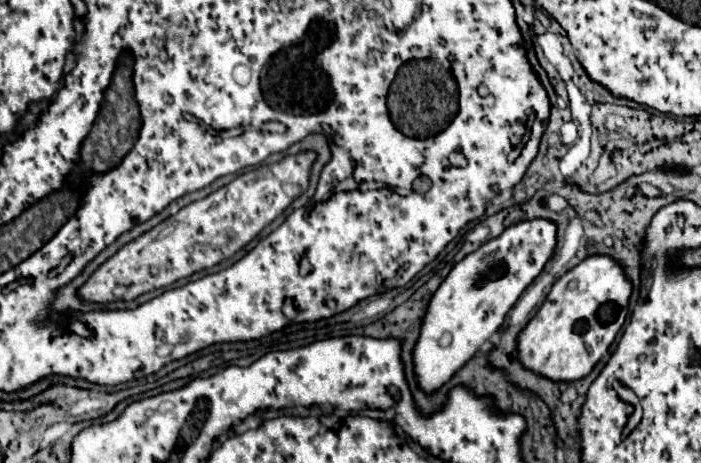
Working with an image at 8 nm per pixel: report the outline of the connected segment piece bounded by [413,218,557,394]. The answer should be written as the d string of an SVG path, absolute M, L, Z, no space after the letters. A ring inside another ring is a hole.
M541 218L525 220L525 222L509 226L501 236L485 242L479 250L471 252L469 256L465 256L461 262L457 262L453 266L453 270L447 274L447 278L441 282L441 286L435 290L435 294L431 296L431 300L427 304L425 320L421 322L419 340L413 348L415 378L417 378L419 388L425 394L433 394L443 384L447 384L451 380L451 376L457 370L461 370L475 356L477 348L481 348L481 344L489 342L491 334L497 332L497 328L503 324L507 312L513 308L513 304L517 302L521 292L541 274L543 266L553 256L555 244L557 244L557 226L553 222L541 220ZM443 336L451 336L451 344L439 344L439 340Z

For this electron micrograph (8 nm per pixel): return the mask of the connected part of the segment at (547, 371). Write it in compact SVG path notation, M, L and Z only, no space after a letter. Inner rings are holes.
M589 256L567 274L563 274L547 294L543 306L529 320L529 324L517 336L517 360L525 370L537 372L549 380L579 380L587 376L599 358L609 350L617 334L617 316L621 306L627 306L627 296L631 296L631 282L625 278L621 266L609 256Z

